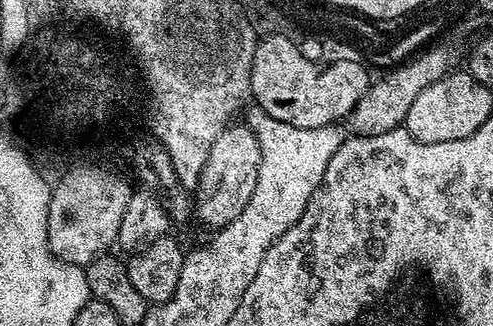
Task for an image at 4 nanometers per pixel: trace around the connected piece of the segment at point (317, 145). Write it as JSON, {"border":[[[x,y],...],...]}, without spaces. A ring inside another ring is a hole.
{"border":[[[258,109],[252,111],[247,123],[259,142],[259,159],[257,155],[251,196],[236,219],[217,231],[218,235],[227,235],[227,239],[231,239],[231,247],[223,247],[223,251],[231,251],[231,259],[227,259],[227,263],[243,263],[243,255],[247,255],[247,267],[243,267],[247,283],[253,281],[267,250],[299,220],[309,197],[323,180],[327,162],[345,141],[345,135],[335,125],[294,127]],[[311,159],[315,159],[315,163],[311,163]]]}

